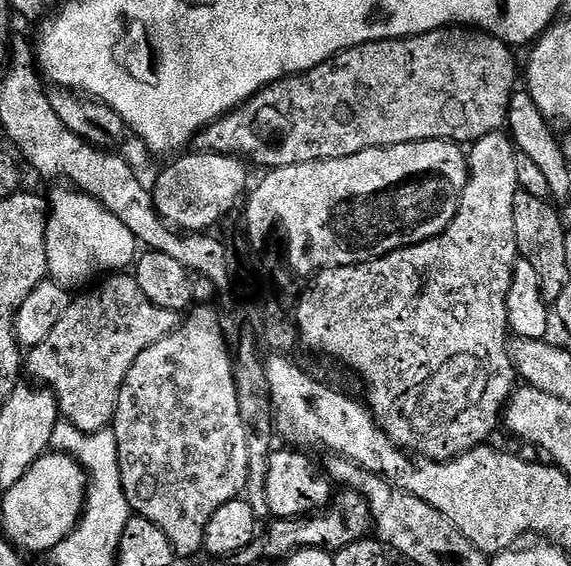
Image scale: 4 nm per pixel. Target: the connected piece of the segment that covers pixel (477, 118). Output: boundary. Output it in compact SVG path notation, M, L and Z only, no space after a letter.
M439 27L424 35L410 35L404 39L382 39L376 43L366 43L360 47L350 47L334 55L327 62L317 65L313 69L303 71L300 75L290 75L287 79L279 79L270 83L268 87L249 97L235 110L220 119L208 123L193 140L196 151L212 151L218 155L234 155L244 160L256 163L262 169L274 169L285 165L305 165L313 161L325 161L337 157L353 157L353 153L361 153L365 149L374 147L392 147L402 143L416 143L417 141L433 141L445 139L460 145L470 145L477 142L494 131L503 131L507 122L507 110L511 107L511 97L517 90L515 84L515 55L506 43L502 43L497 37L487 34L485 31L477 31L470 27Z

